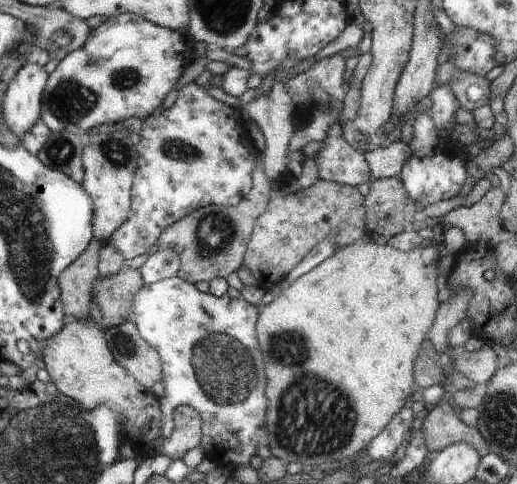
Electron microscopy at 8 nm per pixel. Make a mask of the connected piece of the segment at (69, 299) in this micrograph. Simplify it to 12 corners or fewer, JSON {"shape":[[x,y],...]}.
{"shape":[[93,239],[58,278],[64,316],[90,316],[103,242]]}

